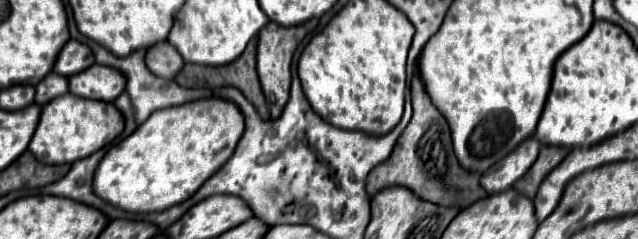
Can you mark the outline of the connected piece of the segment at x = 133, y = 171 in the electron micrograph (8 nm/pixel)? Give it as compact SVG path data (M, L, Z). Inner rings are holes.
M219 97L197 99L191 103L159 109L145 123L141 123L127 139L123 139L121 143L107 151L107 155L97 167L93 189L101 199L125 211L135 213L163 211L189 199L213 173L217 173L223 167L223 163L233 155L243 131L245 121L239 107Z

